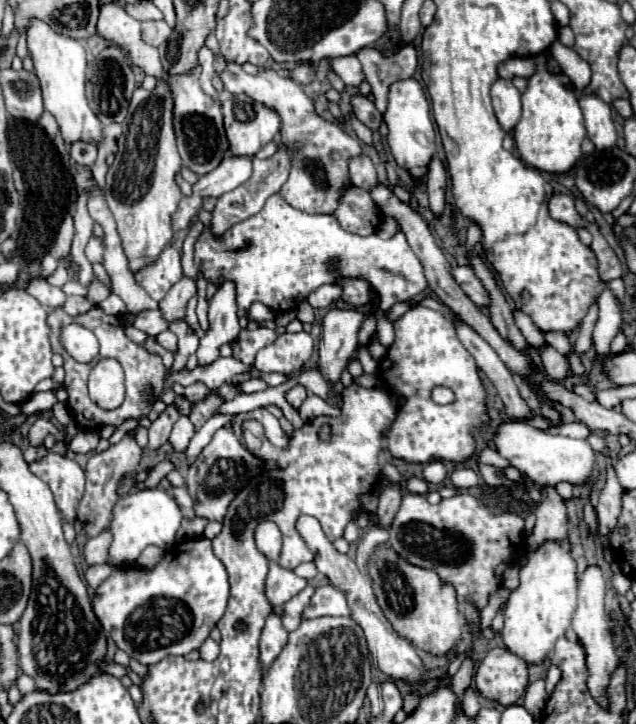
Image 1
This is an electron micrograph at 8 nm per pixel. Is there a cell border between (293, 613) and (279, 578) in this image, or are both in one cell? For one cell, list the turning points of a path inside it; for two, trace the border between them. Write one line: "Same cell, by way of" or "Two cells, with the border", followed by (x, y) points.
Two cells, with the border (283, 606), (290, 599), (292, 599), (292, 597), (298, 595), (300, 591), (303, 591), (307, 586), (311, 584)

